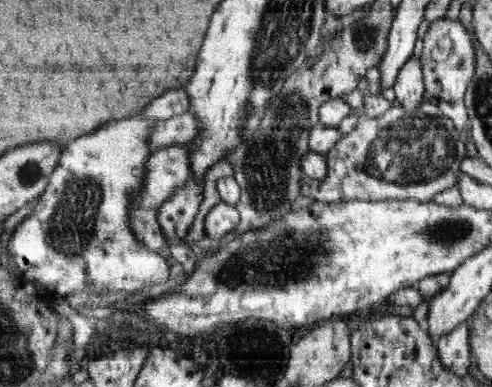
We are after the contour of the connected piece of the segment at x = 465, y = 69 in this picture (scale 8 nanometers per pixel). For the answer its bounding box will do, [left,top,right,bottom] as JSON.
[420,17,475,129]

